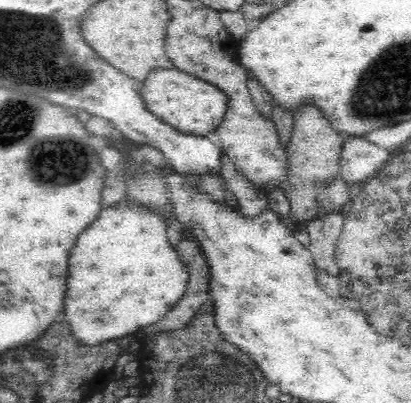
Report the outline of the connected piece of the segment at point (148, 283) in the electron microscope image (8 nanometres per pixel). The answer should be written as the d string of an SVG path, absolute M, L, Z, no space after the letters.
M117 202L113 208L103 210L99 218L77 236L67 262L69 278L63 316L69 322L69 328L79 344L94 347L95 344L105 343L105 340L136 333L139 328L155 324L183 296L183 288L187 286L187 272L183 272L183 266L179 264L175 252L167 246L165 230L156 216L129 212L127 207Z

